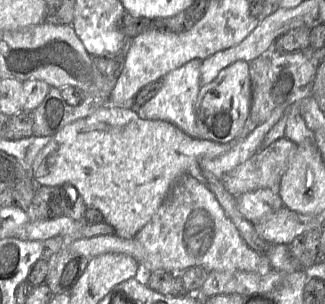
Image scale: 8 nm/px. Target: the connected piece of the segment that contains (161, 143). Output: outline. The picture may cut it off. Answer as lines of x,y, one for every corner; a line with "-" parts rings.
107,104
92,115
63,127
47,137
48,142
38,153
31,174
38,186
73,187
85,204
98,209
104,222
114,228
120,238
133,238
157,212
174,183
188,174
192,164
205,158
216,158
235,145
197,140
175,125
161,120
142,119
132,107

